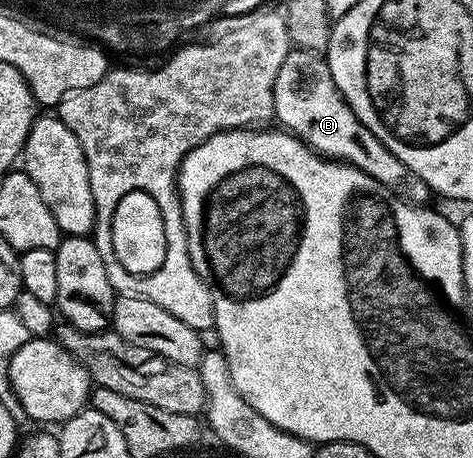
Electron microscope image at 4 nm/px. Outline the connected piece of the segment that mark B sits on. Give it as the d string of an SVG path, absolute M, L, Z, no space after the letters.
M302 47L290 50L289 55L279 65L279 77L275 77L273 90L273 113L278 123L289 134L308 145L312 151L326 159L344 161L363 169L375 181L387 185L398 195L418 204L425 205L430 202L429 187L418 175L411 173L395 153L383 146L374 137L371 129L367 129L355 117L351 105L339 93L335 85L335 77L327 65L324 54L319 51L308 51Z

